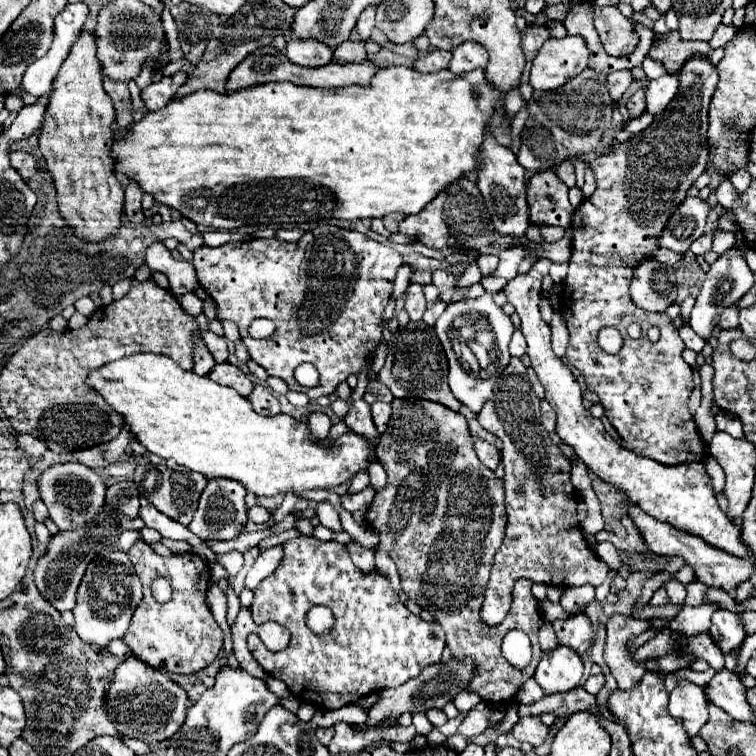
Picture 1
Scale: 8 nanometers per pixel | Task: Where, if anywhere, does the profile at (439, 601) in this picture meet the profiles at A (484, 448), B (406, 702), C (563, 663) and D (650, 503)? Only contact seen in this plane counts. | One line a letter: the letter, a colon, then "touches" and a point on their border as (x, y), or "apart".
A: touches (479, 458)
B: touches (465, 657)
C: touches (537, 665)
D: apart

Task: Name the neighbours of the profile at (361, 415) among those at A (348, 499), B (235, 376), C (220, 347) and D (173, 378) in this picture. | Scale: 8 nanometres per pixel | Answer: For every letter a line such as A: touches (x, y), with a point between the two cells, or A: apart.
A: apart
B: apart
C: apart
D: touches (360, 435)

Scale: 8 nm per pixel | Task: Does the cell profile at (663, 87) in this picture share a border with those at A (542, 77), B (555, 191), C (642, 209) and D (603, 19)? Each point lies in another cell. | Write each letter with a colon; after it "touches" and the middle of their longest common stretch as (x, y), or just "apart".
A: apart
B: apart
C: touches (672, 98)
D: apart

